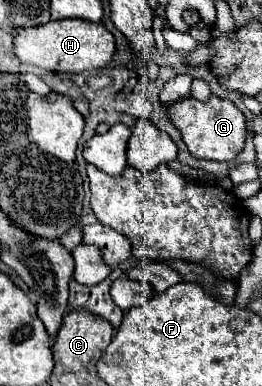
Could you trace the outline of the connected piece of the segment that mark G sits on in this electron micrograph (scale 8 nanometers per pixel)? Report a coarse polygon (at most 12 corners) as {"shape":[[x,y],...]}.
{"shape":[[226,99],[168,105],[198,159],[232,161],[246,117]]}

